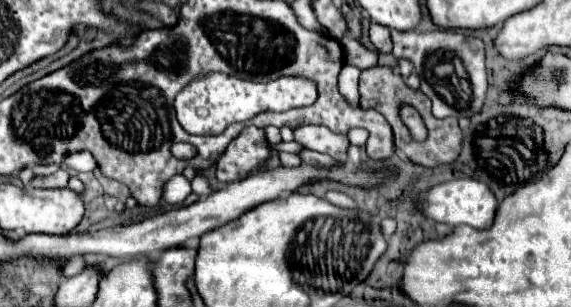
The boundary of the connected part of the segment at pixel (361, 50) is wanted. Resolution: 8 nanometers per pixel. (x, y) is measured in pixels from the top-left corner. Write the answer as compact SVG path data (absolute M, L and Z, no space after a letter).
M344 37L340 43L342 43L342 49L344 49L346 63L350 63L350 65L354 65L358 69L370 69L370 67L378 65L378 53L366 49L356 39Z

